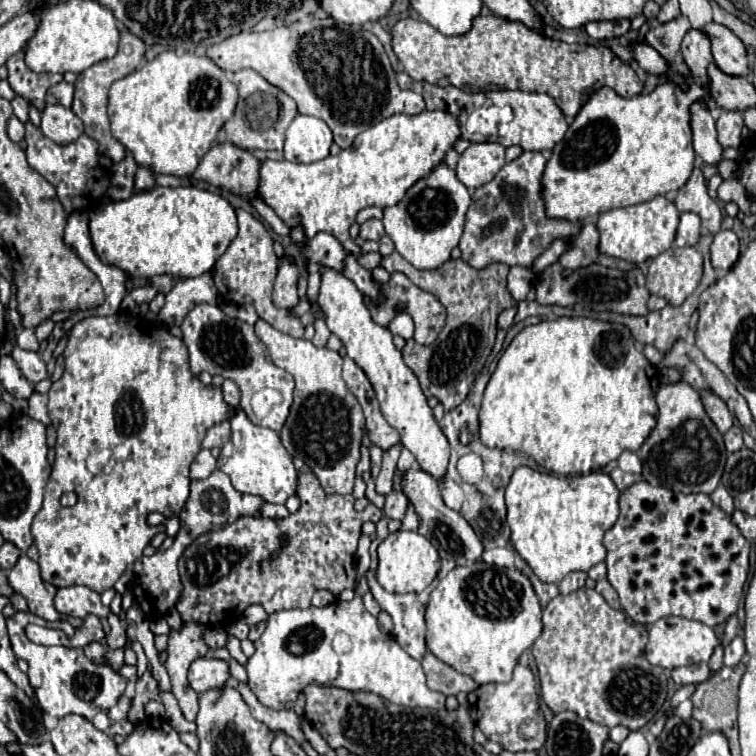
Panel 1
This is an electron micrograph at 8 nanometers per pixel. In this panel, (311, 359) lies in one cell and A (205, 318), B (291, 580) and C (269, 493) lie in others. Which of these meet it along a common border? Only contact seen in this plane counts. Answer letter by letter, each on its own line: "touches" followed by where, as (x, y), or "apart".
A: touches (280, 368)
B: touches (323, 486)
C: touches (284, 445)

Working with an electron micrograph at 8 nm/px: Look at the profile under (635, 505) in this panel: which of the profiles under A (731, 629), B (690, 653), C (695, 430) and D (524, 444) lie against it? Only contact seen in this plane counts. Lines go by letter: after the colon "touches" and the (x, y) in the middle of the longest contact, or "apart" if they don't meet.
A: touches (728, 619)
B: touches (684, 618)
C: touches (673, 490)
D: apart

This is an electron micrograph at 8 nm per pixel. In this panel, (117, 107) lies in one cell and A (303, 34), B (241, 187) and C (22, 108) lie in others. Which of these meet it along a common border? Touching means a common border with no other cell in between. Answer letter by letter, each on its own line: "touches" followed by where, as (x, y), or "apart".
A: touches (210, 58)
B: touches (200, 159)
C: apart

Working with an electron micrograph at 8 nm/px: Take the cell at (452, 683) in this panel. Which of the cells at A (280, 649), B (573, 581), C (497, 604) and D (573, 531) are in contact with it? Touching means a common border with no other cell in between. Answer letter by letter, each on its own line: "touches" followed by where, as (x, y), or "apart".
A: touches (426, 683)
B: apart
C: touches (452, 667)
D: apart

